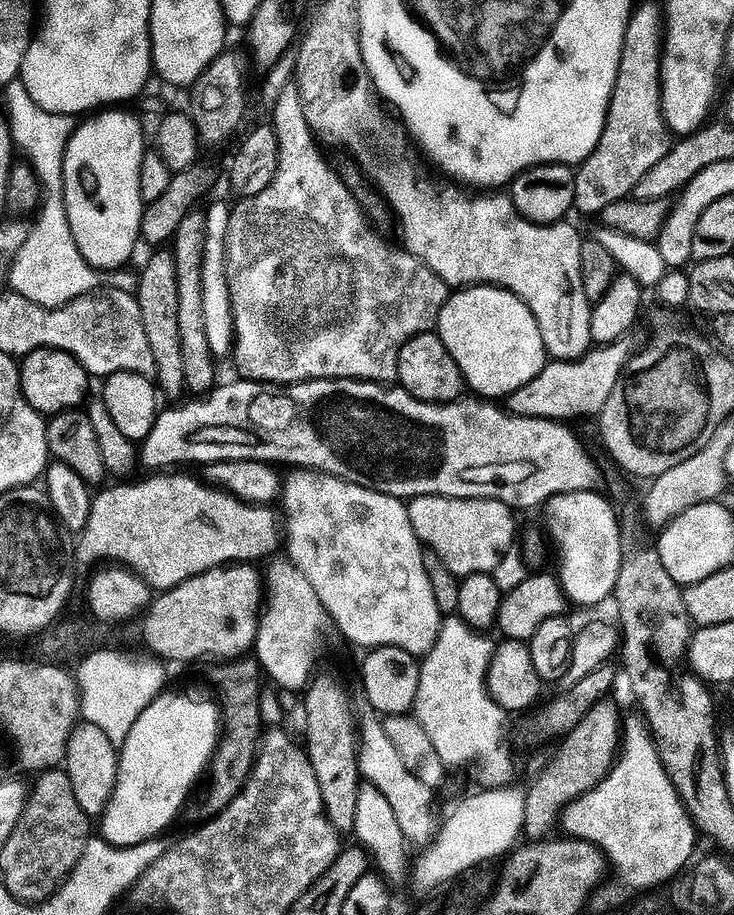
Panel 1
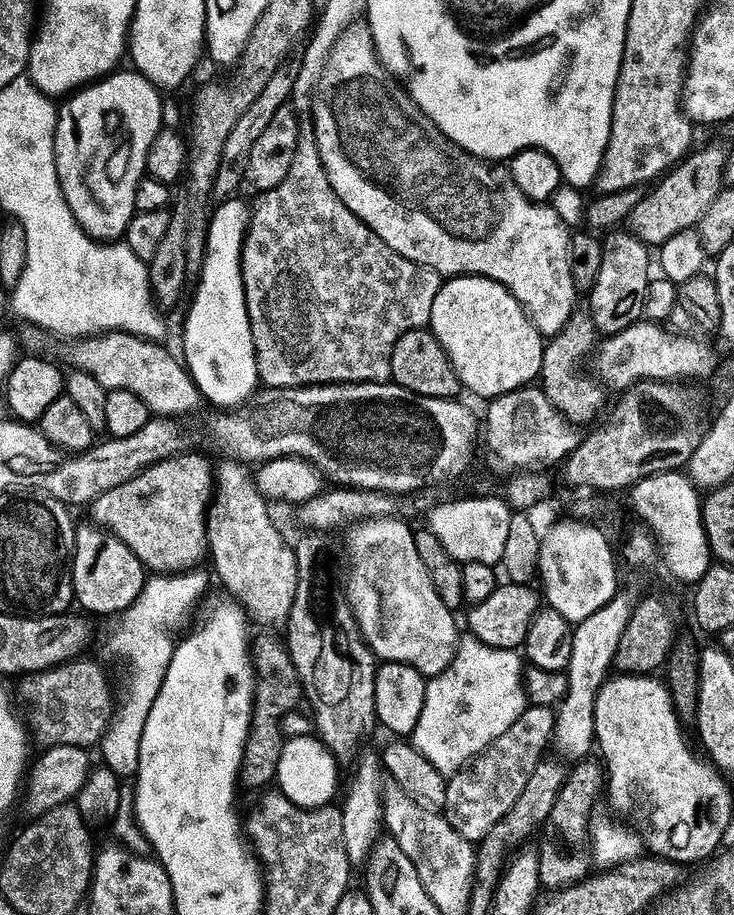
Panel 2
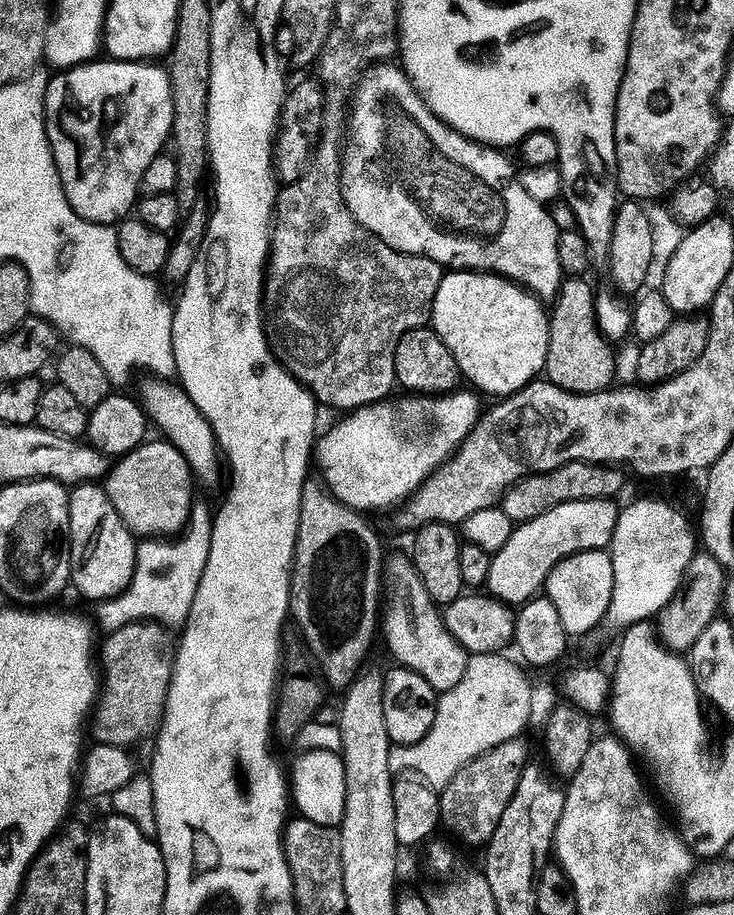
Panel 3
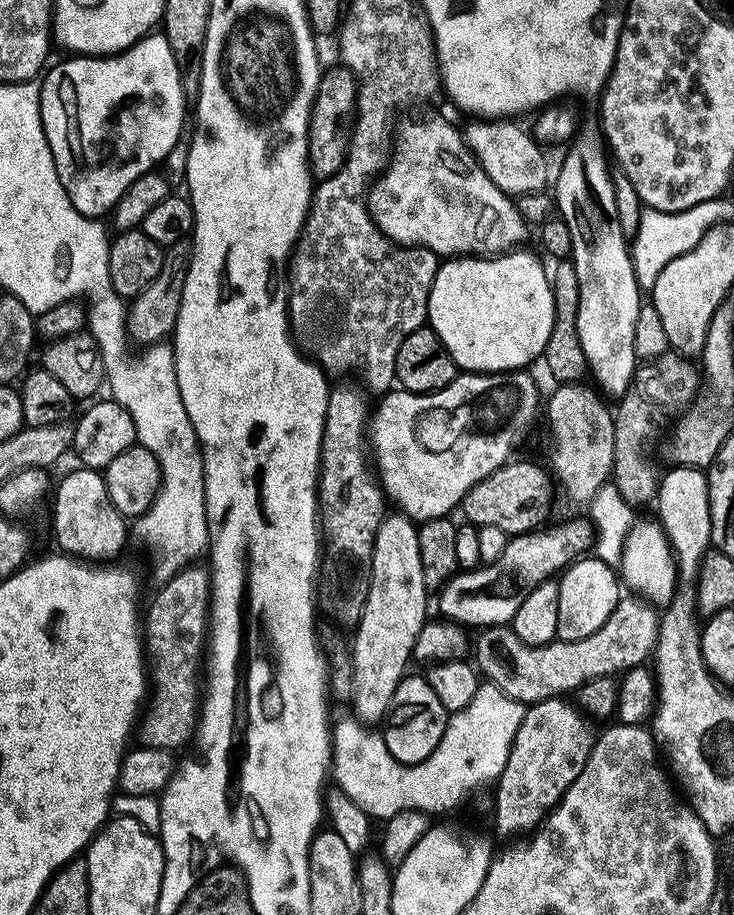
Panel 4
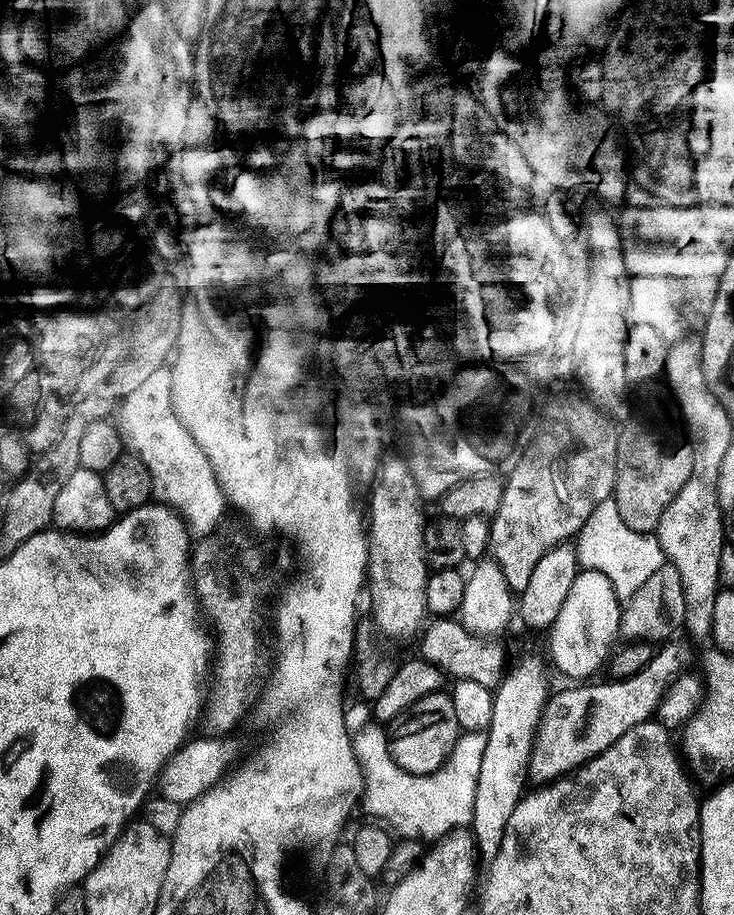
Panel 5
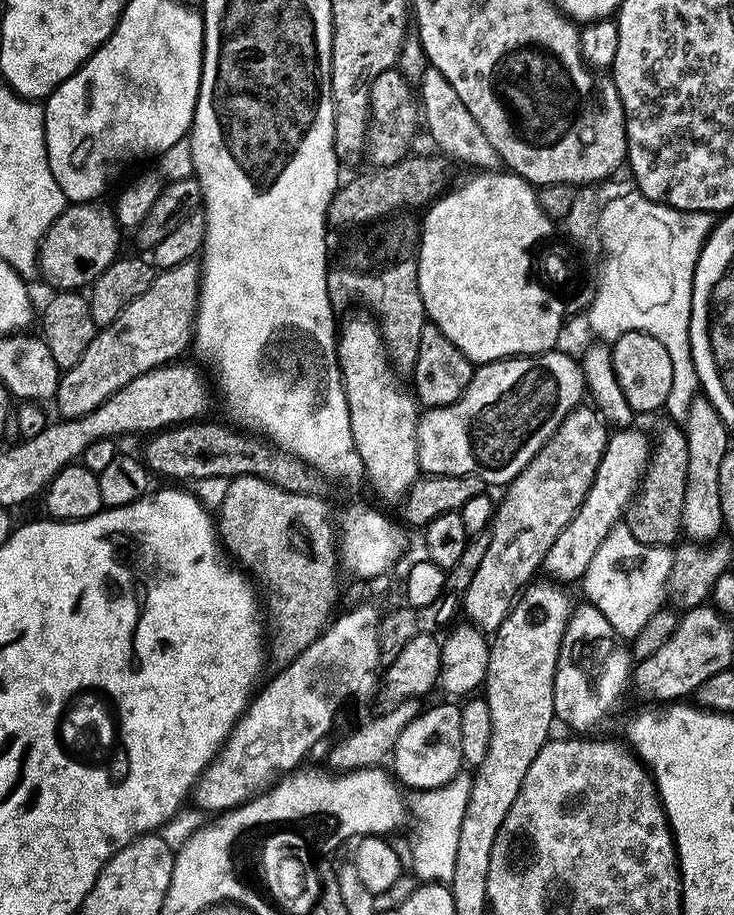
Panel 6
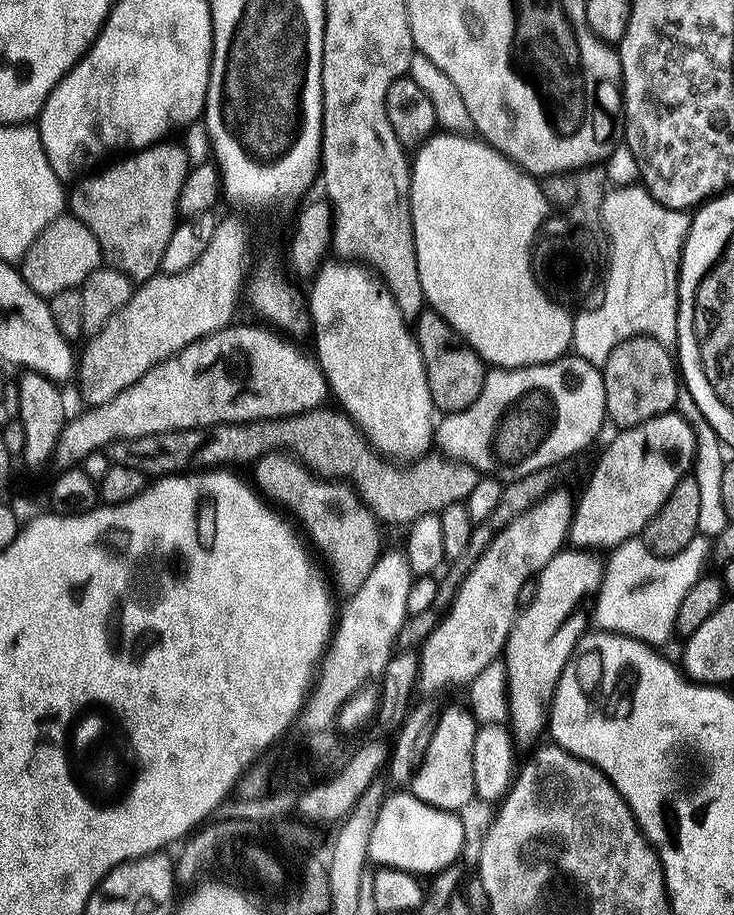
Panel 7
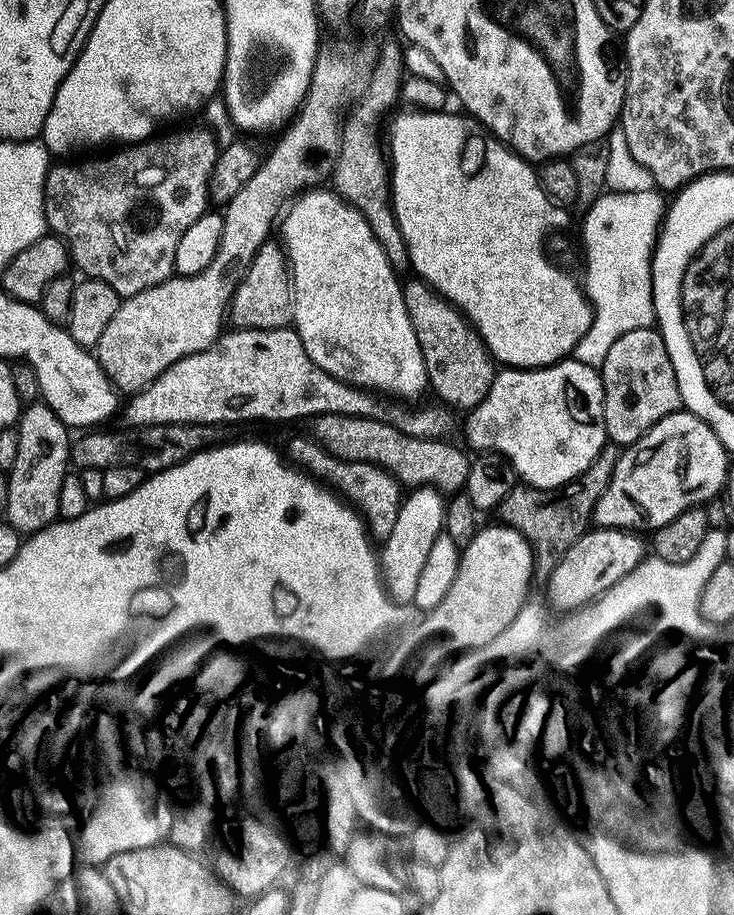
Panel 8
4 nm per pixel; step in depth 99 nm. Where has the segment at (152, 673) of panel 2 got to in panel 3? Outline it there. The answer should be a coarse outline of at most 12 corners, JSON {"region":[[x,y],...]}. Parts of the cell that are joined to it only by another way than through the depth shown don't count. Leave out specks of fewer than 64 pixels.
{"region":[[210,508],[186,534],[145,539],[130,586],[101,603],[108,634],[187,625],[210,558]]}

